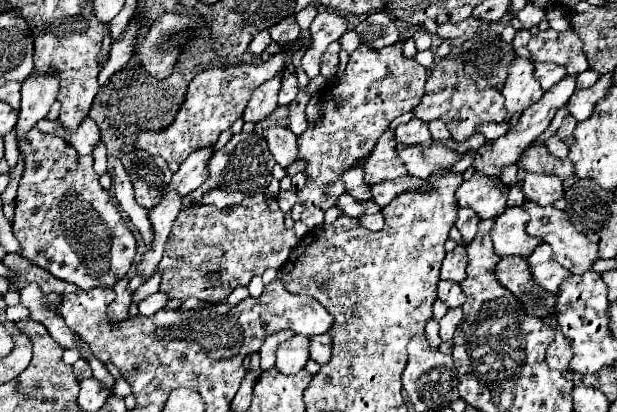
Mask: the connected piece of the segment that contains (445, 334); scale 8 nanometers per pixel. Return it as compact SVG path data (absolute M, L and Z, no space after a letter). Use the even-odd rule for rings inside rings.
M462 307L448 309L448 313L440 319L440 339L442 341L452 341L452 335L462 319Z

